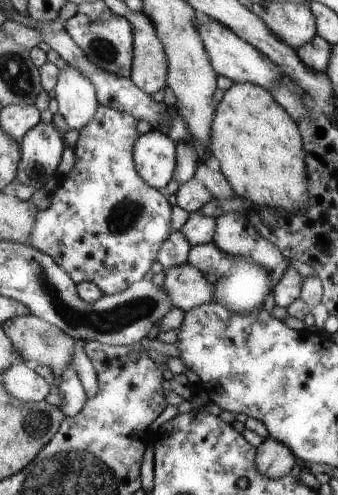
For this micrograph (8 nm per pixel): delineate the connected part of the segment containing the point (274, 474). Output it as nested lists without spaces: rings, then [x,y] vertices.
[[[269,435],[262,440],[256,451],[256,467],[270,479],[283,478],[296,465],[296,457],[287,444]]]

